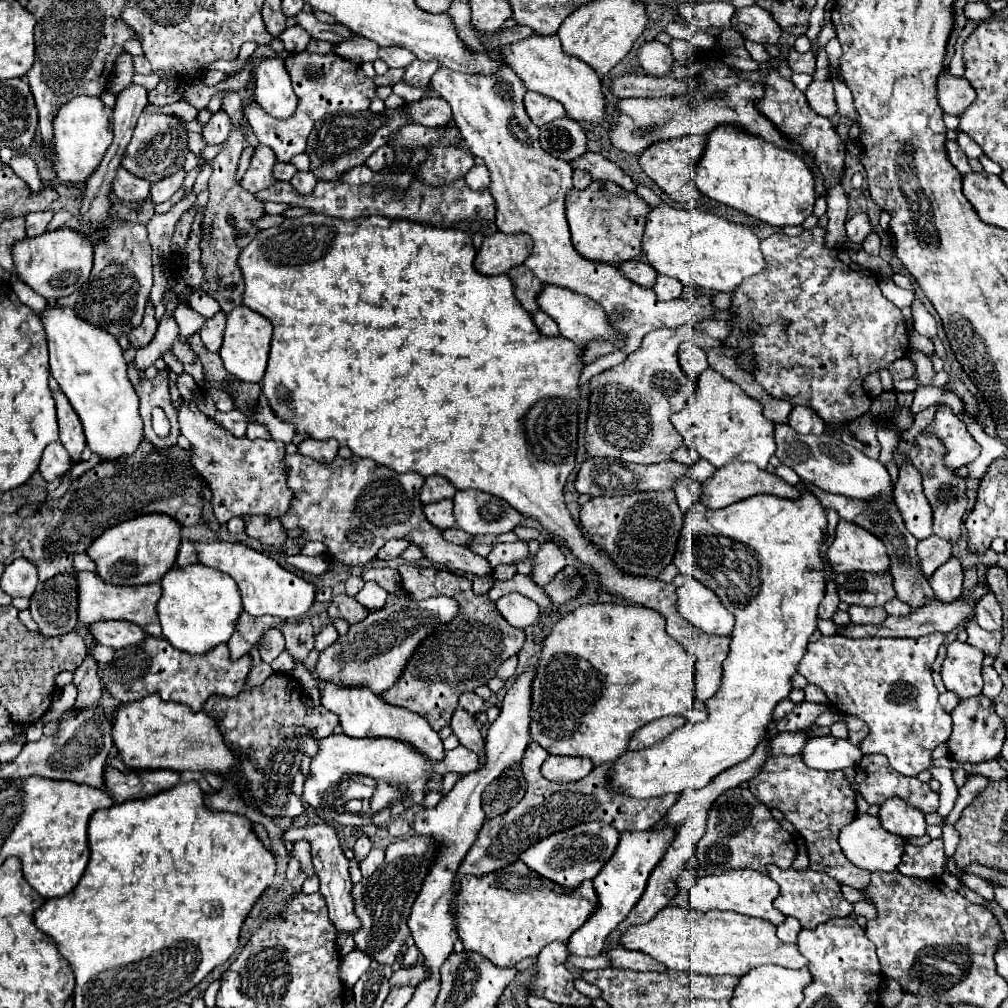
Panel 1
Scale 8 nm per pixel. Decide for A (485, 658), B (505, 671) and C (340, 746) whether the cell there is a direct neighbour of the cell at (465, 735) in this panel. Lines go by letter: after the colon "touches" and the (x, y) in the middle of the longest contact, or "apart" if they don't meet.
A: touches (453, 714)
B: apart
C: touches (469, 749)

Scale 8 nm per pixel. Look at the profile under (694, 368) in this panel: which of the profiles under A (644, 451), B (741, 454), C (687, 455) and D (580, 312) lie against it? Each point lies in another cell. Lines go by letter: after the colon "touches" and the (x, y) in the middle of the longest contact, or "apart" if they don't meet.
A: touches (684, 371)
B: touches (701, 374)
C: apart
D: apart

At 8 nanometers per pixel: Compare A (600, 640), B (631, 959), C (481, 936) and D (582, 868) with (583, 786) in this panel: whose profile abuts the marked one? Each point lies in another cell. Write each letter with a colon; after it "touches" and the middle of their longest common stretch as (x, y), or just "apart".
A: touches (541, 746)
B: apart
C: touches (482, 875)
D: touches (570, 827)

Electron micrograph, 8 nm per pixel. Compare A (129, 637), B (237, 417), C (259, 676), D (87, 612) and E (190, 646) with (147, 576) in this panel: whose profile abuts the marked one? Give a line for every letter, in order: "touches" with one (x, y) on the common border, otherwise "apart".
A: apart
B: apart
C: apart
D: touches (124, 585)
E: touches (165, 573)

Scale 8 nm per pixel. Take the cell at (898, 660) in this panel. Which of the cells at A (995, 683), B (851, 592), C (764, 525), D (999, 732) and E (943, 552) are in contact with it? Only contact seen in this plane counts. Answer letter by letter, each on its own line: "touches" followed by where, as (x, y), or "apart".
A: apart
B: apart
C: touches (802, 657)
D: touches (951, 727)
E: apart

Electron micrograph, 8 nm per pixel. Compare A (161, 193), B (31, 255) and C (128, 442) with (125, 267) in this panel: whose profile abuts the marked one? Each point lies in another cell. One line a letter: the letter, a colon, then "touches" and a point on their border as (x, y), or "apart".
A: apart
B: touches (84, 283)
C: touches (85, 320)

